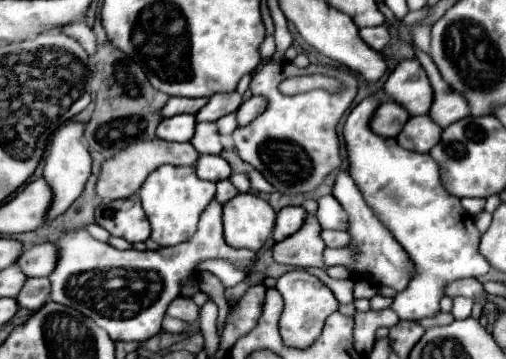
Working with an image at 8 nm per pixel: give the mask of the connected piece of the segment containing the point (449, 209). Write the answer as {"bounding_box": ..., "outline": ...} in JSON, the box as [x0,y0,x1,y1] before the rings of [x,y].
{"bounding_box":[342,90,490,320],"outline":[[[378,90],[364,98],[344,122],[342,134],[348,152],[348,174],[358,184],[376,218],[402,244],[416,266],[412,284],[394,298],[392,310],[402,320],[422,320],[440,312],[446,282],[470,276],[480,278],[490,270],[490,264],[478,254],[480,232],[474,226],[474,218],[462,208],[458,198],[442,188],[438,164],[434,164],[430,154],[398,148],[394,138],[382,138],[370,132],[368,122],[382,94]]]}

